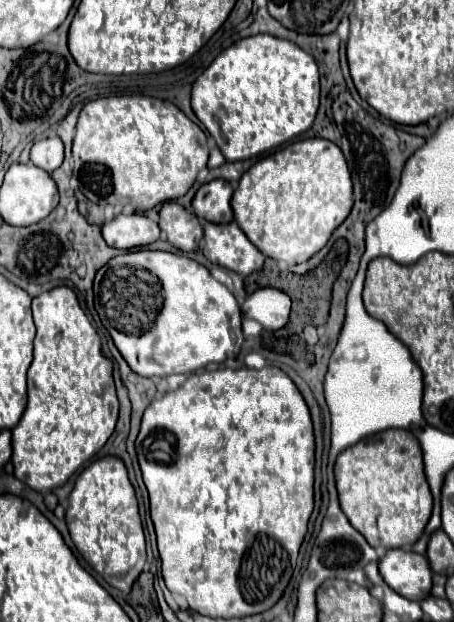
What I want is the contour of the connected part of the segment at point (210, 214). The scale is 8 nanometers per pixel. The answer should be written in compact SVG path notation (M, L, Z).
M215 179L215 181L201 185L193 197L195 215L211 223L233 221L233 209L229 205L231 195L233 195L233 189L223 179Z

